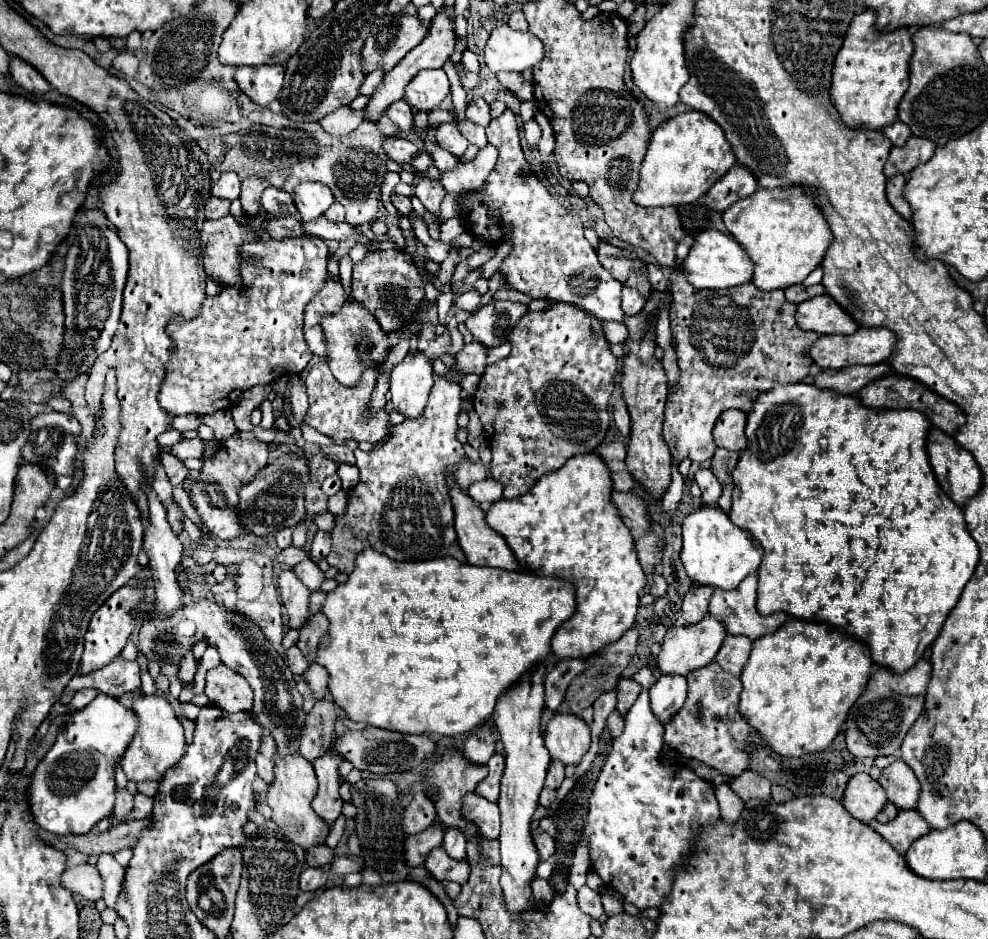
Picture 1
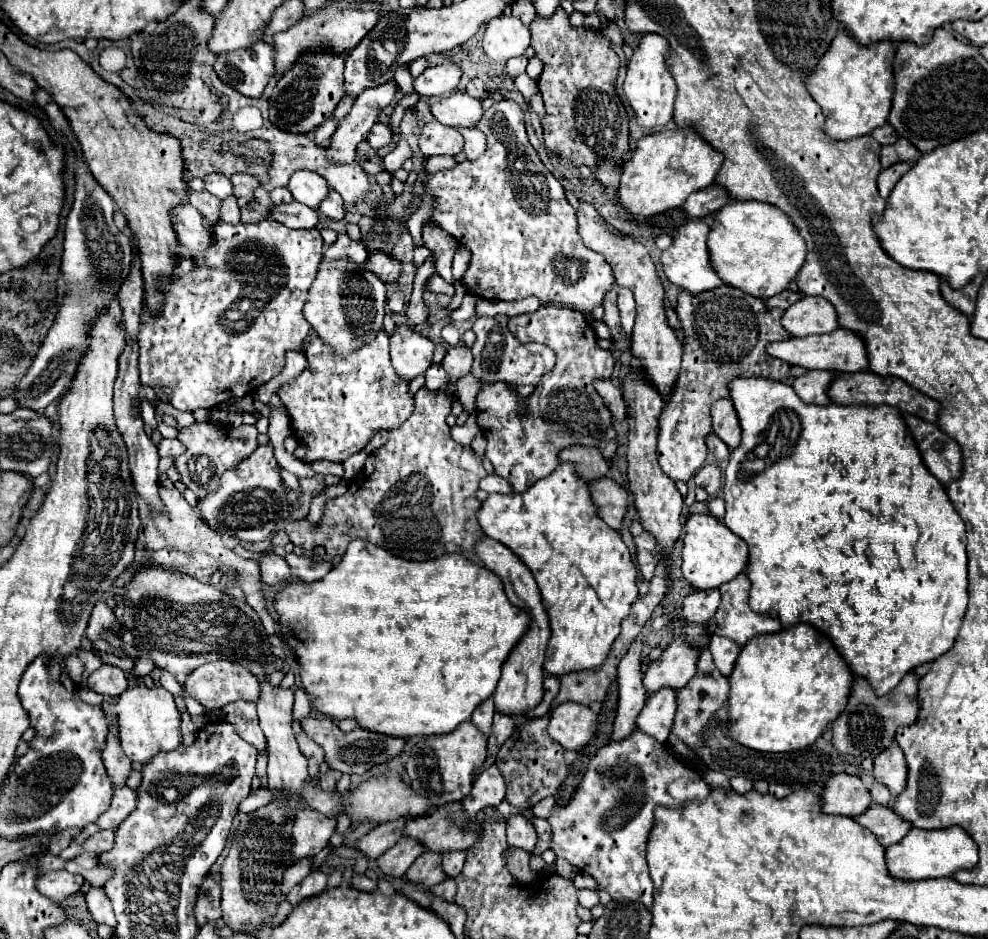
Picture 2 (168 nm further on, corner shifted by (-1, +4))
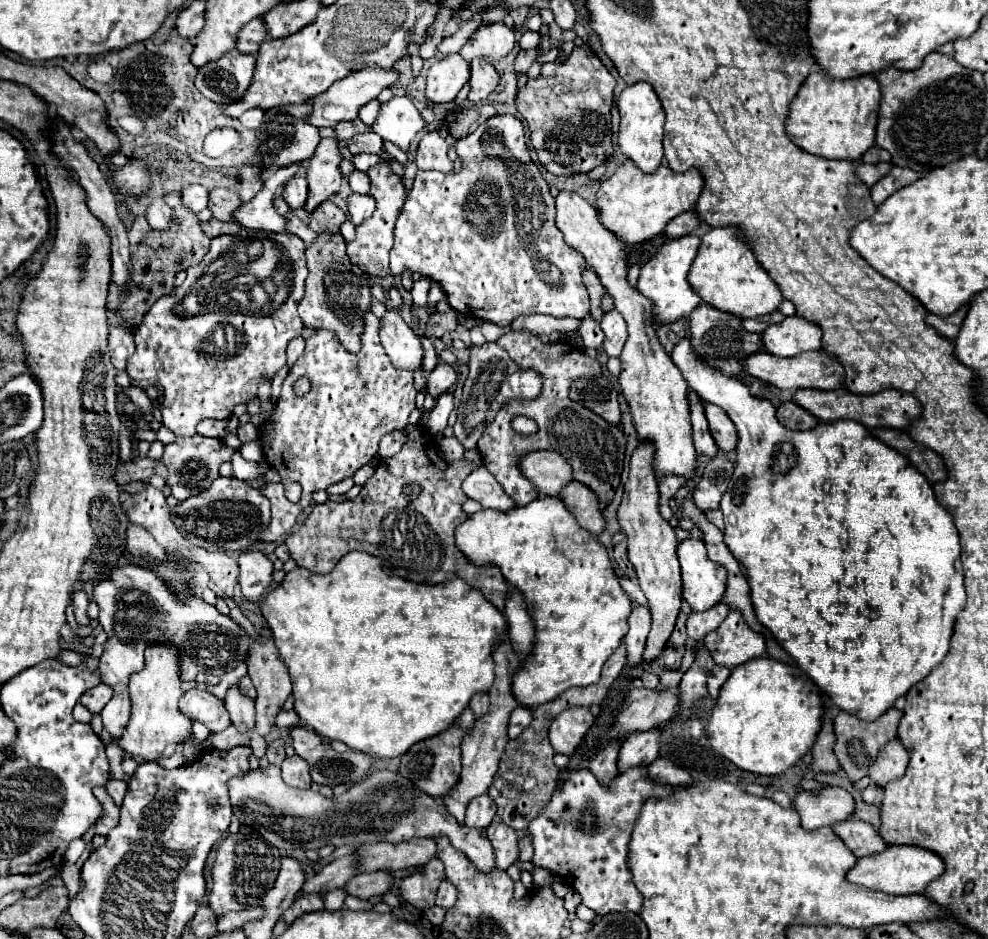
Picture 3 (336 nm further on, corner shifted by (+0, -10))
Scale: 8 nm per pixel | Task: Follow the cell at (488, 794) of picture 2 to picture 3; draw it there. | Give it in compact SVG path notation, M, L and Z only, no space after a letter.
M479 795L467 807L465 825L467 827L475 827L475 829L487 829L489 823L493 821L495 813L497 813L497 807L489 799L489 795Z

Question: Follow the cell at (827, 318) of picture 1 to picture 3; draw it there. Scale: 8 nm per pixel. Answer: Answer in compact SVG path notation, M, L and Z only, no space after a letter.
M797 315L785 317L781 323L767 327L761 333L763 349L775 357L793 357L805 351L819 351L821 329Z

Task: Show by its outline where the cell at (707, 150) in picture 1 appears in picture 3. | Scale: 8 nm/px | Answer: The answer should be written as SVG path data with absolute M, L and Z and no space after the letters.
M629 159L617 167L617 171L609 177L609 179L603 179L601 185L599 185L599 191L597 191L597 213L599 213L599 221L603 227L607 227L617 239L621 239L623 243L627 245L633 245L633 243L643 243L659 233L663 233L663 227L677 215L689 211L693 205L695 205L695 199L699 197L703 189L703 179L701 179L701 173L691 169L691 171L685 171L685 173L673 173L667 165L661 165L653 175L645 175L643 171L639 171L635 167L635 163L631 163Z

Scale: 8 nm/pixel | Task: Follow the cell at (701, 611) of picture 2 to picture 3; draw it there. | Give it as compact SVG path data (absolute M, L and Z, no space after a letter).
M717 603L715 607L701 611L701 613L691 613L687 619L687 635L693 641L701 641L707 633L715 631L721 621L727 617L729 609L725 607L725 603Z

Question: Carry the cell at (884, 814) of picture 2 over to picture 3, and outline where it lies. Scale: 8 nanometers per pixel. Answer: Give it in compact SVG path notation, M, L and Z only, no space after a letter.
M855 817L847 819L847 823L835 823L835 825L831 825L831 829L841 837L841 841L851 849L851 853L855 857L881 853L887 847L887 843L873 829L873 825L859 821Z

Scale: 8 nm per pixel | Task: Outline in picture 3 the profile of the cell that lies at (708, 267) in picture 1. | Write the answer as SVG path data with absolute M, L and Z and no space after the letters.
M695 235L671 239L657 251L657 255L651 261L647 261L641 267L637 291L653 303L653 315L655 315L657 325L669 325L679 319L685 319L691 315L691 311L697 305L701 305L701 297L687 283L687 273L689 273L689 267L697 255L699 243L701 243L701 239Z

